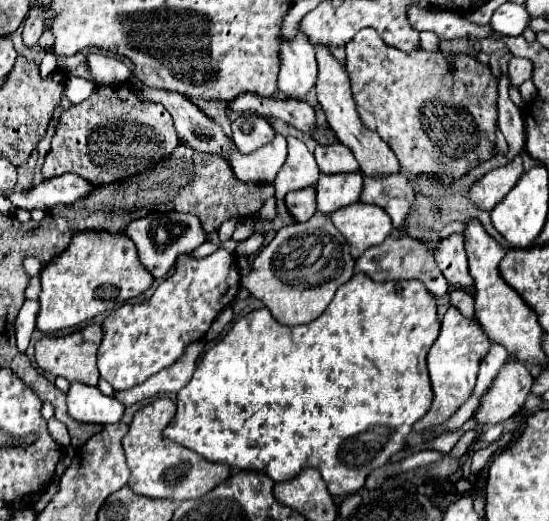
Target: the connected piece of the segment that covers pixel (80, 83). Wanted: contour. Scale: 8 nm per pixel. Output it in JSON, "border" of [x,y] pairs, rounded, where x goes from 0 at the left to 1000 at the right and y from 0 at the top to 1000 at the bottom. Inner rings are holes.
{"border":[[[124,148],[120,152],[120,186],[124,186],[124,194],[131,198],[131,202],[142,202],[142,198],[149,198],[168,175],[171,175],[171,159],[164,159],[164,155],[157,155],[157,152],[149,152],[149,148]]]}

